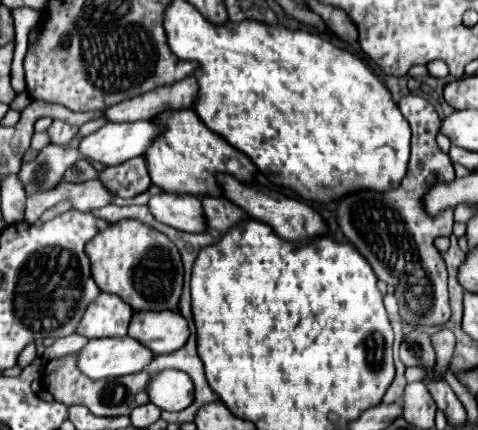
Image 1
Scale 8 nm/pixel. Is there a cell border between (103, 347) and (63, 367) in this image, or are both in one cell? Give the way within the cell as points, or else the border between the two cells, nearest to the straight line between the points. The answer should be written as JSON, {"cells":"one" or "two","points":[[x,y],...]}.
{"cells":"two","points":[[75,354],[78,370],[94,380],[115,378],[146,371]]}

